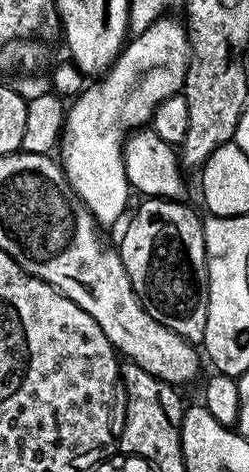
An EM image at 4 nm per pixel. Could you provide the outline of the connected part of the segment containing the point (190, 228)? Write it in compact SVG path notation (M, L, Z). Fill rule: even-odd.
M146 198L143 206L129 215L130 223L126 226L126 231L122 234L122 243L117 243L116 249L118 255L122 258L124 268L128 272L128 280L132 280L132 288L138 294L138 299L142 302L142 307L148 312L148 316L152 316L152 320L156 320L160 324L164 324L164 328L172 328L172 332L176 332L183 338L185 342L191 344L201 344L204 340L204 328L208 320L208 284L206 282L206 245L204 244L204 228L202 227L204 218L201 213L197 214L190 206L185 206L185 201L171 200L168 198Z

